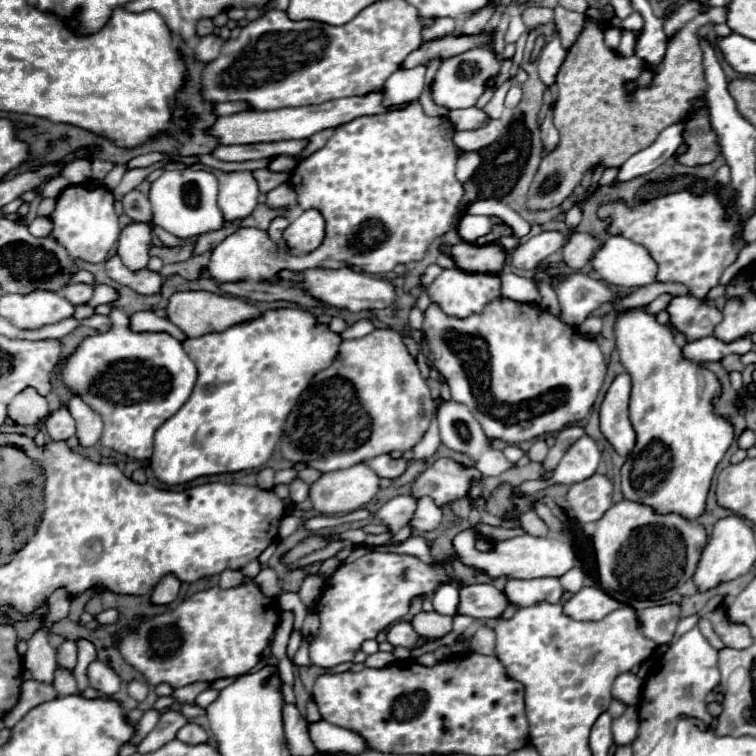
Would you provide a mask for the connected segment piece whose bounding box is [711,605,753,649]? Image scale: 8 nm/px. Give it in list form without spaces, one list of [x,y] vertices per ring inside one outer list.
[[[721,605],[721,609],[717,609],[711,615],[711,623],[713,623],[713,631],[725,643],[725,647],[731,647],[731,649],[747,649],[753,643],[753,639],[749,635],[749,629],[745,625],[727,623],[727,619],[725,619],[725,605]]]

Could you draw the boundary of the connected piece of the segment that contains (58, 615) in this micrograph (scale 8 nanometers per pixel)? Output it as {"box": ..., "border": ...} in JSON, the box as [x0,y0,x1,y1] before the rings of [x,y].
{"box":[45,589,71,625],"border":[[[57,589],[51,595],[49,603],[47,603],[47,617],[45,617],[47,625],[51,625],[51,623],[55,623],[59,619],[65,619],[67,613],[69,613],[69,605],[71,605],[71,599],[69,599],[67,591],[65,589]]]}

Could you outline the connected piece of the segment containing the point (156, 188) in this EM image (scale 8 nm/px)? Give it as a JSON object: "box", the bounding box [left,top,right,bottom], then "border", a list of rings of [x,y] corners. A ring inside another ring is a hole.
{"box":[149,169,225,239],"border":[[[203,169],[163,171],[163,175],[151,183],[149,201],[153,211],[153,223],[181,239],[199,237],[225,225],[225,219],[217,207],[217,177]]]}

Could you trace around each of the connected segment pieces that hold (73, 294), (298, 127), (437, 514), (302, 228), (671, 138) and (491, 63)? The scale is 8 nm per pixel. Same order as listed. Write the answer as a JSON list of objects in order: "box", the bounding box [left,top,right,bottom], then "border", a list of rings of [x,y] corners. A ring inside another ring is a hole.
[{"box":[61,283,93,305],"border":[[[69,283],[65,289],[61,289],[61,295],[71,301],[73,305],[85,305],[89,303],[91,295],[93,295],[93,285],[85,285],[85,283]]]},{"box":[207,93,387,145],"border":[[[369,93],[365,97],[343,97],[343,99],[333,99],[333,101],[325,101],[321,105],[309,105],[309,107],[287,107],[287,109],[275,109],[275,111],[239,111],[233,115],[217,117],[217,121],[207,129],[207,133],[217,137],[219,145],[309,139],[317,131],[339,127],[363,115],[375,115],[375,113],[387,111],[381,105],[381,101],[383,101],[383,93]]]},{"box":[411,497,441,531],"border":[[[429,497],[425,499],[419,499],[417,501],[417,511],[411,519],[411,527],[417,529],[417,531],[431,531],[431,529],[437,529],[439,523],[441,523],[441,507],[437,507]]]},{"box":[283,209,325,253],"border":[[[317,209],[303,211],[283,233],[287,247],[293,253],[311,253],[325,239],[325,219]]]},{"box":[617,121,687,181],"border":[[[679,121],[671,127],[667,127],[651,147],[643,149],[643,151],[635,153],[631,159],[627,159],[627,163],[621,165],[617,181],[629,181],[629,179],[641,177],[641,175],[657,169],[659,165],[663,165],[667,159],[671,159],[685,145],[685,137],[683,137],[685,123],[687,121]]]},{"box":[429,49,501,109],"border":[[[471,49],[465,51],[461,55],[453,55],[449,59],[443,61],[443,65],[439,67],[439,71],[433,77],[433,85],[429,87],[431,99],[447,109],[465,109],[465,107],[473,107],[477,103],[477,99],[483,95],[485,91],[485,79],[489,77],[497,77],[501,71],[501,63],[495,59],[495,55],[487,49]]]}]

